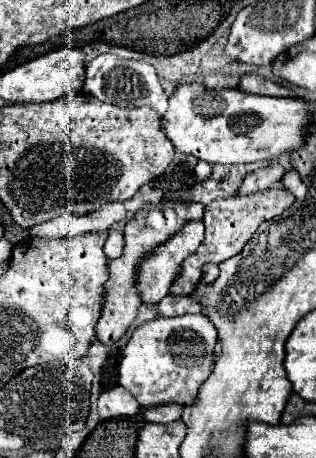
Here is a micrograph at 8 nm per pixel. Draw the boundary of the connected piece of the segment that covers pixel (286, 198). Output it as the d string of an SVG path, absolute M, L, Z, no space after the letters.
M271 187L271 189L267 189L263 193L257 193L257 195L227 197L227 199L217 199L211 205L207 205L207 209L205 209L207 219L203 219L205 239L199 245L199 251L195 251L193 255L189 255L183 261L181 275L177 277L175 285L171 287L171 293L173 295L189 295L195 289L195 285L199 283L201 267L205 263L221 263L221 261L237 255L263 221L281 215L293 203L295 203L295 197L285 187Z

